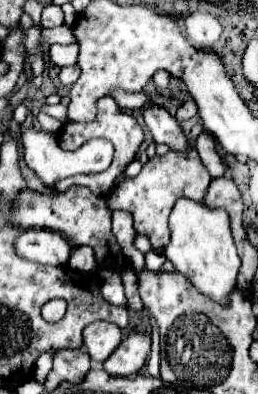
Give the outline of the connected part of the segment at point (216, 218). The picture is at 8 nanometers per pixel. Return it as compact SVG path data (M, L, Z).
M178 198L170 214L172 238L164 254L184 274L202 294L210 296L216 302L226 302L226 296L236 286L236 274L240 268L240 258L232 242L230 218L224 208L210 208L192 198Z

